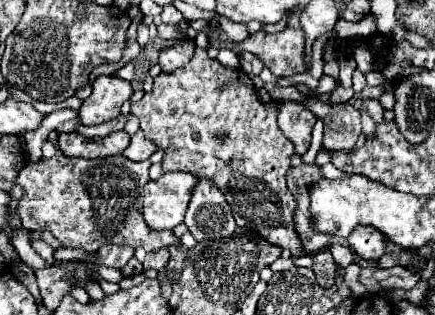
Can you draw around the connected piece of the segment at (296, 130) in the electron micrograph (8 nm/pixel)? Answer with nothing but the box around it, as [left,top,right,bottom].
[278,101,318,155]

